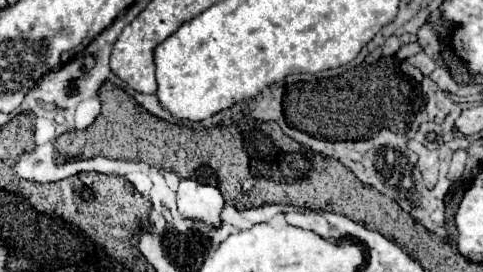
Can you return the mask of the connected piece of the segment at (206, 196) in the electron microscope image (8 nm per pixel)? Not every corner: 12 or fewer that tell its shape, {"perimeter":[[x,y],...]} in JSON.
{"perimeter":[[183,179],[177,209],[211,229],[225,201],[217,187]]}

